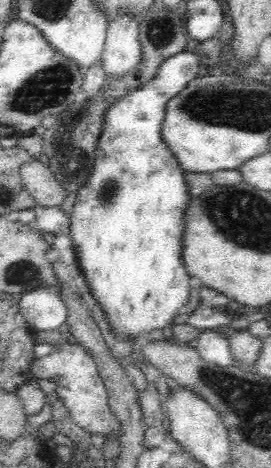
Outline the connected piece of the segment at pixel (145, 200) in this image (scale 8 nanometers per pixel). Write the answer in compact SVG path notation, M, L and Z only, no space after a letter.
M182 50L166 57L162 64L157 68L156 75L149 82L130 91L126 96L120 97L118 100L110 103L104 111L102 130L98 137L95 148L95 161L93 162L92 172L88 176L88 180L84 182L82 188L74 194L75 201L73 202L72 210L69 215L69 235L72 248L75 250L75 257L84 281L90 289L92 299L96 300L98 306L104 313L104 318L110 331L116 339L130 340L135 351L138 351L140 336L150 334L156 330L163 330L174 324L174 319L178 316L182 307L184 307L190 299L191 286L194 283L193 279L188 275L184 268L184 263L181 259L181 234L184 226L184 211L187 202L192 198L187 193L187 186L184 184L183 170L179 167L178 161L171 155L171 152L166 148L166 145L161 139L160 125L163 121L165 104L169 98L172 98L176 93L179 93L190 80L194 80L198 75L198 54Z

